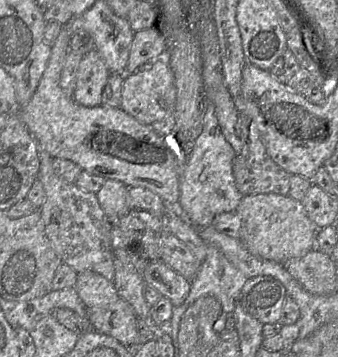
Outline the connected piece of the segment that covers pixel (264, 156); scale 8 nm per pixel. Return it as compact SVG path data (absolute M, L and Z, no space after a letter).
M244 113L238 114L238 131L242 141L242 149L240 154L235 154L232 163L233 176L238 191L243 196L265 193L288 195L291 174L283 170L270 158L255 124Z

